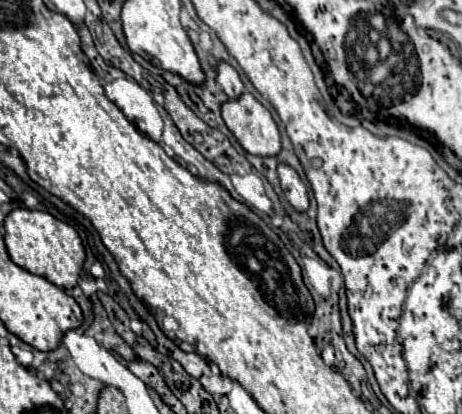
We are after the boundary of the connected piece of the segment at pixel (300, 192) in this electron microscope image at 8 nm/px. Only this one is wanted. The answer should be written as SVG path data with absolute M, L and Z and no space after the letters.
M279 165L279 179L281 179L281 187L287 195L287 201L291 203L291 207L299 213L305 213L309 209L309 197L307 197L307 189L303 185L303 181L299 179L299 175L295 173L295 169L291 169L289 165Z

